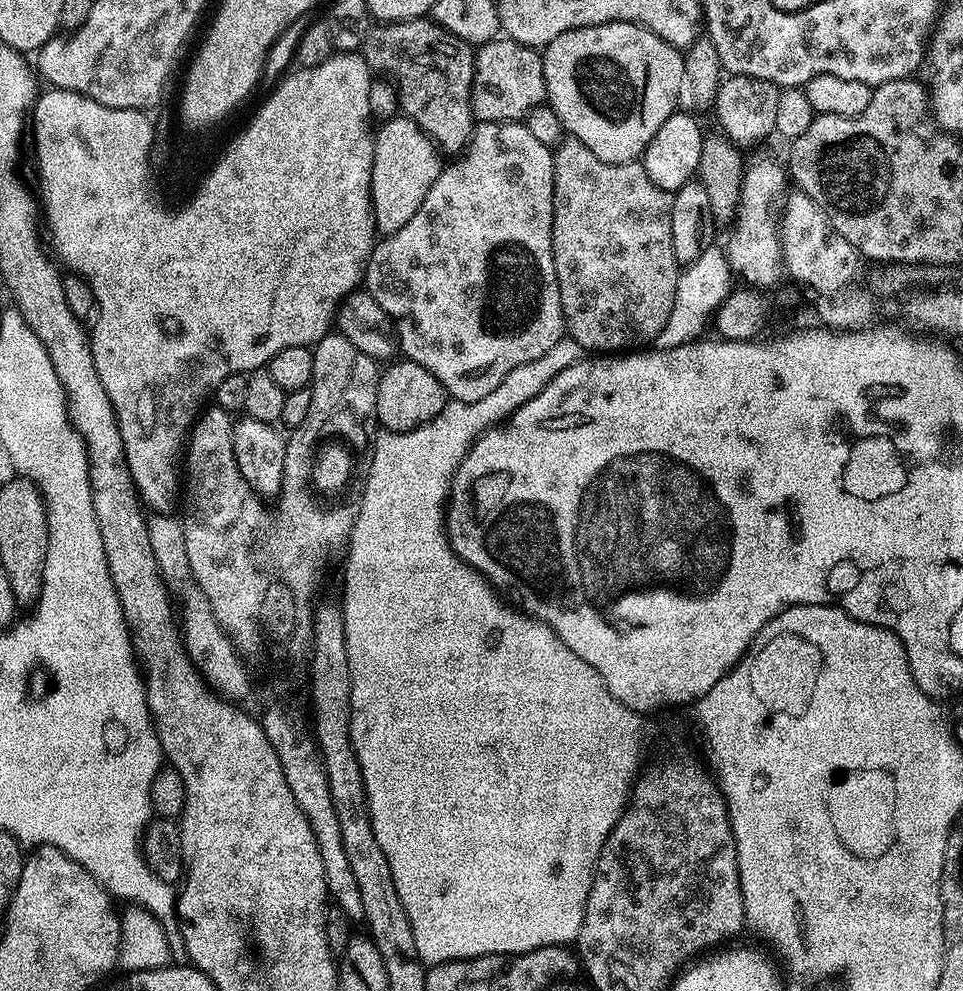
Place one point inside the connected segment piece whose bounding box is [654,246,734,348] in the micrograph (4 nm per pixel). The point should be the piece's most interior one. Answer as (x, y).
(703, 286)

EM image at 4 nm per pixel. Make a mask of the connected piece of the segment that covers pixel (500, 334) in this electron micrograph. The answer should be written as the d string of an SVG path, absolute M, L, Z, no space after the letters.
M514 120L477 123L472 130L472 136L464 145L462 151L455 157L453 164L445 163L440 169L434 186L430 186L430 194L426 194L422 206L418 206L418 214L402 226L402 230L389 232L383 238L377 239L376 245L368 259L368 269L364 271L363 283L366 290L382 306L386 315L392 317L398 348L407 359L418 362L434 378L440 380L445 393L453 400L460 400L465 406L478 402L478 398L486 398L498 382L514 366L526 366L526 362L534 362L554 342L566 335L562 302L558 290L558 278L554 270L554 254L552 253L552 223L554 222L554 166L552 165L553 149L549 145L538 142L534 134L530 134L527 123Z

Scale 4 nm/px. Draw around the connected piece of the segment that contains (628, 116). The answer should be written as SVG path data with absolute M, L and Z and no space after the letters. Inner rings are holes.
M610 22L606 26L586 26L578 30L566 30L566 34L558 34L558 38L554 38L554 42L550 42L547 48L543 49L542 55L544 57L544 81L548 91L547 103L551 104L553 110L558 114L563 131L569 136L578 138L578 142L582 142L590 150L594 150L594 154L598 154L602 162L631 164L637 158L643 157L646 146L650 138L654 138L658 126L662 126L662 122L666 122L666 118L670 118L670 114L677 111L676 95L678 86L682 86L682 66L684 65L681 49L662 42L658 34L642 26L634 26L630 22Z

